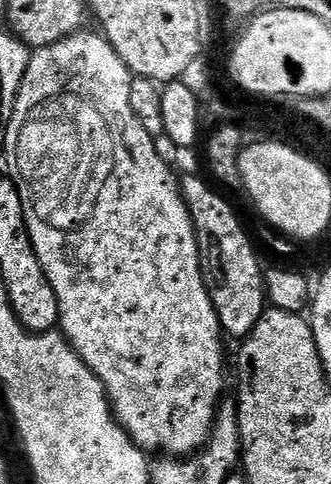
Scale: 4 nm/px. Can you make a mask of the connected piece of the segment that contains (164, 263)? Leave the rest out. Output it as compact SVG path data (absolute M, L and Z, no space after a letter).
M96 101L100 105L98 111L104 109L102 119L106 119L112 141L120 141L120 165L114 163L112 174L96 200L96 206L92 209L92 215L85 225L72 230L71 233L58 231L38 219L38 215L32 209L24 210L26 227L32 240L32 251L36 254L38 263L46 275L48 285L54 287L54 295L58 295L60 304L60 324L68 344L76 350L76 353L86 363L95 377L100 380L107 393L107 400L111 406L111 413L117 424L121 426L132 438L132 444L141 450L161 449L164 455L195 455L208 443L212 430L218 420L218 406L221 404L220 396L224 393L224 345L220 342L222 330L216 309L212 306L212 300L208 294L208 288L204 282L204 272L200 270L200 244L196 241L196 228L192 226L192 217L188 214L188 204L184 202L181 182L176 181L172 169L160 158L156 150L157 142L146 135L146 127L134 119L134 111L128 113L130 101Z

